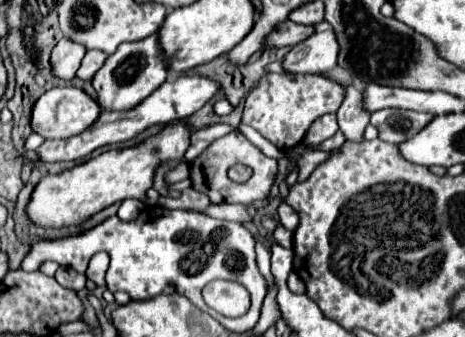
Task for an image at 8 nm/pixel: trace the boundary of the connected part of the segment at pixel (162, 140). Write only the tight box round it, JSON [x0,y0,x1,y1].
[25,121,189,229]

